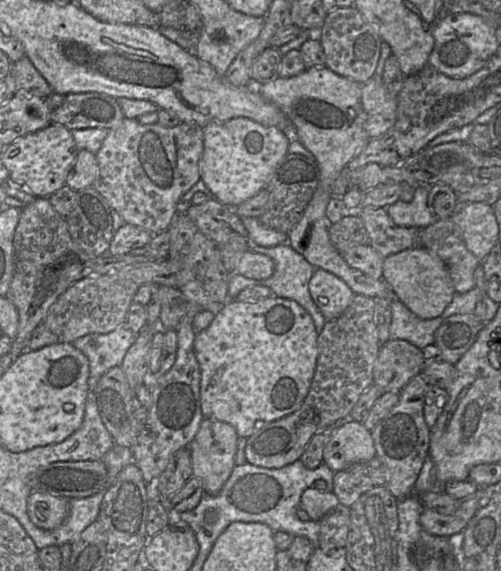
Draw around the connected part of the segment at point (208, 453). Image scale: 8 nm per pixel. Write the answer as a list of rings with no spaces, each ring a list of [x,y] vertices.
[[[203,419],[199,430],[190,443],[191,464],[193,476],[200,480],[204,493],[217,495],[229,479],[236,466],[238,434],[233,426],[215,419]]]

